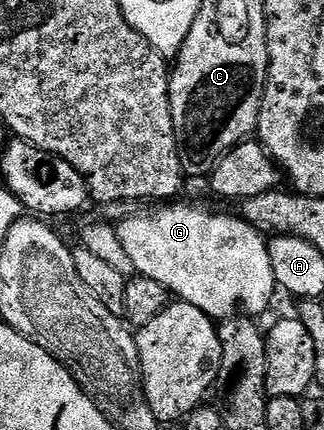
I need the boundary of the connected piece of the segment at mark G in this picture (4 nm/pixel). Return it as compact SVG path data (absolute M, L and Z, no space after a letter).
M180 203L153 208L156 209L153 213L137 212L115 226L118 239L122 241L126 254L130 255L136 273L162 283L173 298L192 304L213 319L235 317L239 313L257 315L266 312L272 296L278 293L278 286L274 279L274 267L270 267L265 234L239 215L231 217L228 213L211 213L196 205L176 204Z

